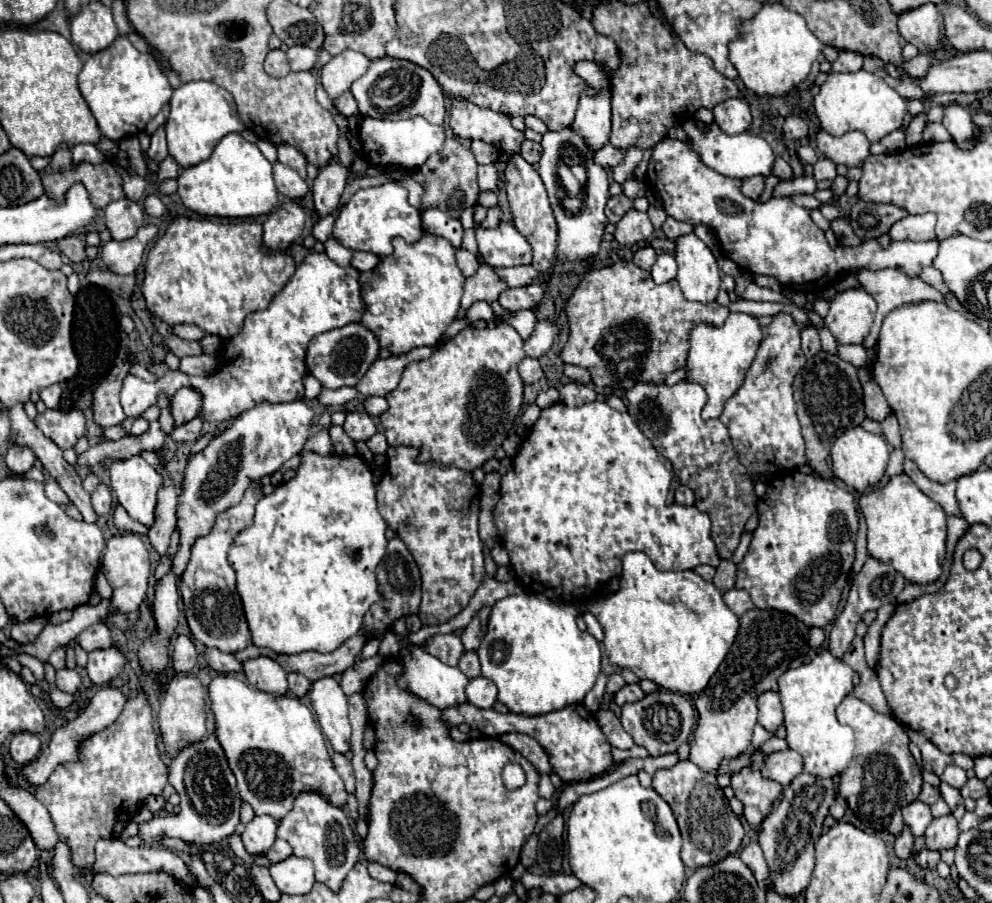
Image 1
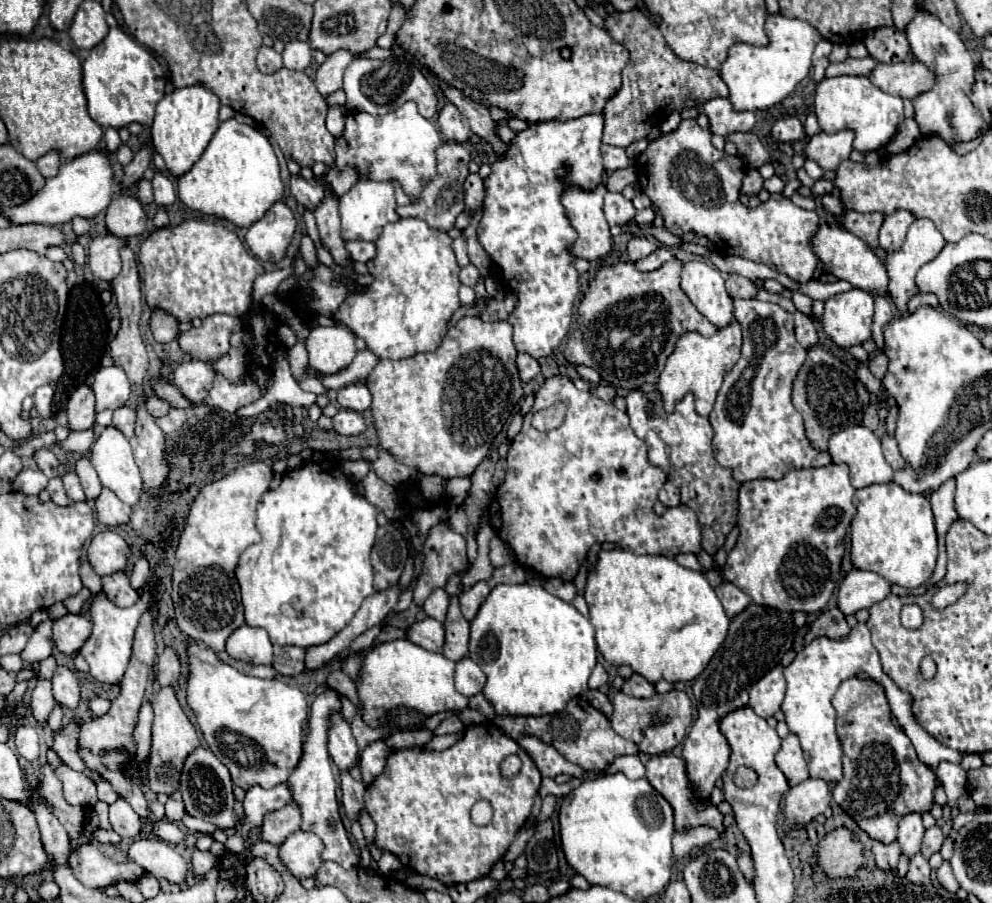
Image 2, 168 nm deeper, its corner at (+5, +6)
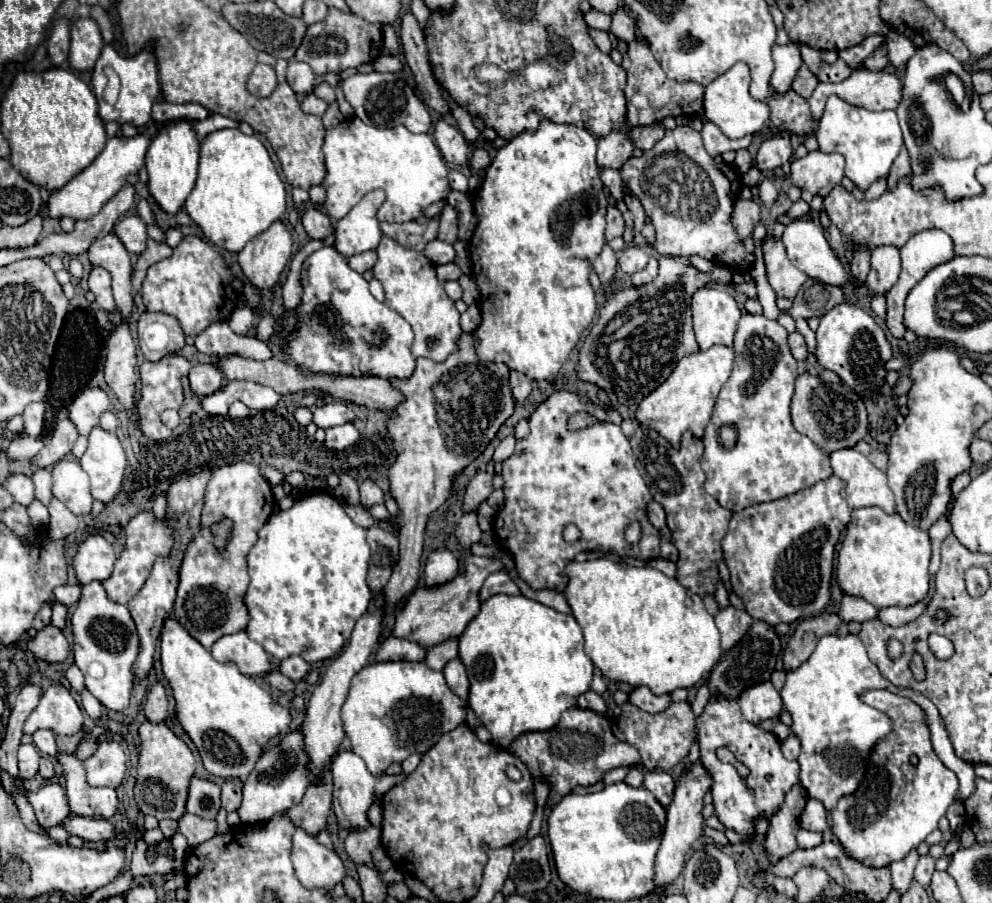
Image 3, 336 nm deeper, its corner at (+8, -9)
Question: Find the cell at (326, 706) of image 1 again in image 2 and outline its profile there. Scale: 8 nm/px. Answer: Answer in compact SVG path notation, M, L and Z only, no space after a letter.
M331 713L331 729L327 733L327 747L331 759L339 769L349 769L357 761L357 743L349 723L341 713Z

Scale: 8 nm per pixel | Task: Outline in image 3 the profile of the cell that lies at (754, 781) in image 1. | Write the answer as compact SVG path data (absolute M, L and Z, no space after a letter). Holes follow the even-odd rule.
M712 696L704 706L704 712L696 718L698 726L698 744L700 744L700 762L712 778L712 800L718 820L736 832L752 834L754 832L754 818L760 814L772 816L784 800L784 794L798 784L800 766L796 760L786 760L780 750L780 740L772 734L762 730L756 724L750 724L736 700L728 700L724 696ZM718 748L728 748L734 758L748 768L748 776L740 776L736 766L730 762L722 762L716 756Z

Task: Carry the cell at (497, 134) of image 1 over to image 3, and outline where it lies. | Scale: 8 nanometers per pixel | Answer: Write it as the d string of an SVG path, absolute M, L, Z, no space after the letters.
M438 120L438 124L434 126L434 140L446 162L456 164L456 166L468 162L470 146L466 144L462 132L456 126L444 120Z

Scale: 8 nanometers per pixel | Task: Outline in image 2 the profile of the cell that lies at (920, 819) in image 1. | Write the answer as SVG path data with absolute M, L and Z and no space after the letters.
M907 813L899 819L899 837L897 837L897 841L899 841L905 855L913 857L915 853L919 853L923 833L925 833L925 827L921 823L919 813Z

